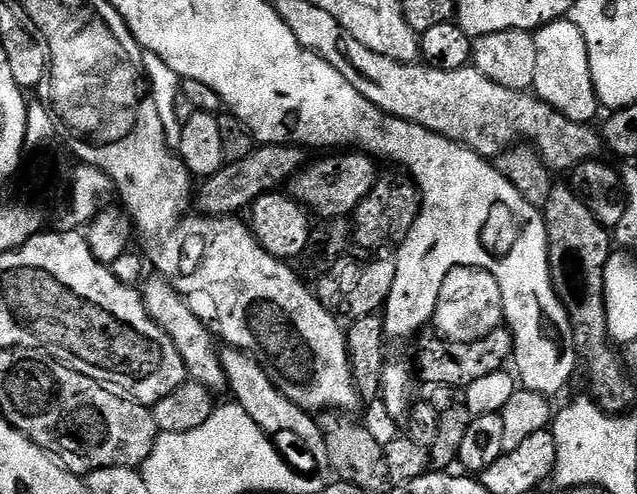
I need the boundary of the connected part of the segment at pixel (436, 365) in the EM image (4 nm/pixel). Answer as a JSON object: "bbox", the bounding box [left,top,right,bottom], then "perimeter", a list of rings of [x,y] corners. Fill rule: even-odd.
{"bbox":[416,325,513,389],"perimeter":[[[505,325],[496,327],[494,331],[487,333],[487,337],[481,337],[479,341],[470,343],[451,341],[444,335],[436,333],[422,334],[417,341],[416,374],[419,376],[420,382],[422,379],[423,382],[429,383],[428,385],[433,387],[466,389],[473,381],[478,381],[487,374],[505,371],[513,359],[513,332]],[[508,363],[509,366],[507,366]]]}

